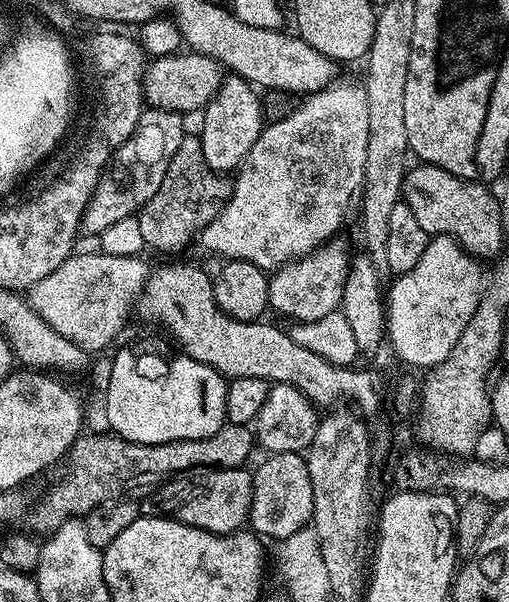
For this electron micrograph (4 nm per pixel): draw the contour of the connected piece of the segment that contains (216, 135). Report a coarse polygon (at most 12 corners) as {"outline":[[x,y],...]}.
{"outline":[[225,75],[203,110],[206,166],[235,173],[266,124],[257,89]]}

